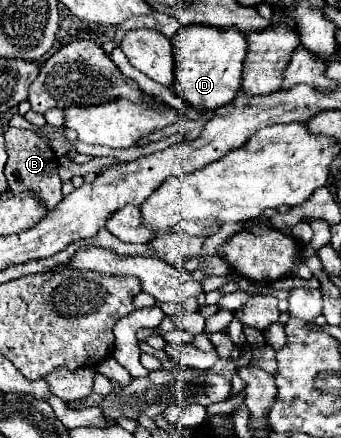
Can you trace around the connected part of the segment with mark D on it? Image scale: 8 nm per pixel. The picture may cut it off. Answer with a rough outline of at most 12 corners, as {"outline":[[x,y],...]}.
{"outline":[[235,30],[173,36],[173,90],[197,110],[229,104],[247,54]]}

